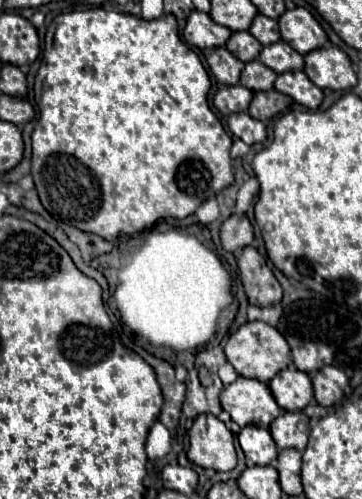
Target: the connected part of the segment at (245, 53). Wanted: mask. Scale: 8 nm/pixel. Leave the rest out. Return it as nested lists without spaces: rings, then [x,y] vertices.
[[[233,32],[225,48],[229,48],[229,52],[233,52],[241,62],[251,62],[259,56],[263,46],[249,32]]]

